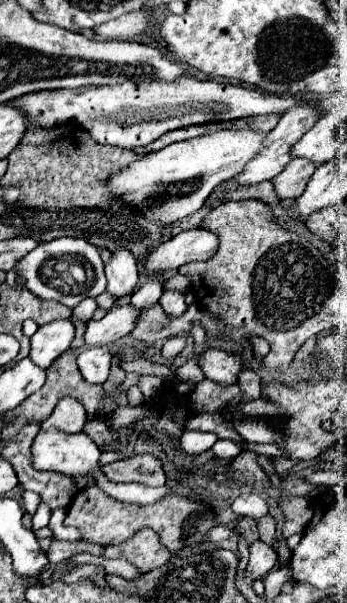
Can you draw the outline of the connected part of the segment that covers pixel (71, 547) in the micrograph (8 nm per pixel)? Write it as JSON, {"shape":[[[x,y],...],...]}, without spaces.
{"shape":[[[51,541],[51,547],[47,549],[49,563],[55,567],[57,563],[69,559],[73,553],[87,552],[95,556],[102,556],[103,547],[98,544],[89,543],[88,541],[79,541],[79,543],[69,543],[69,541]]]}

